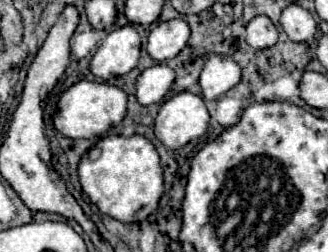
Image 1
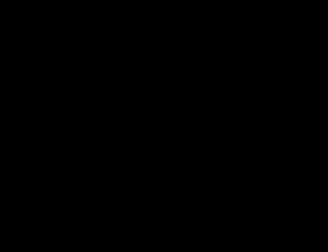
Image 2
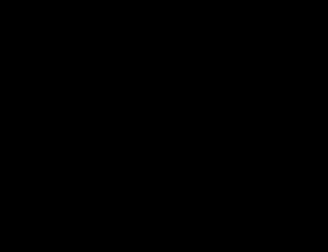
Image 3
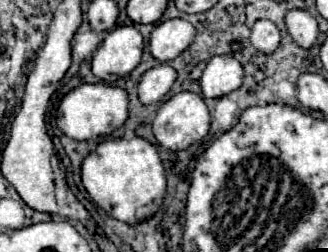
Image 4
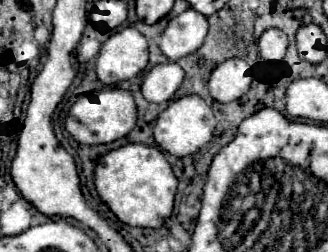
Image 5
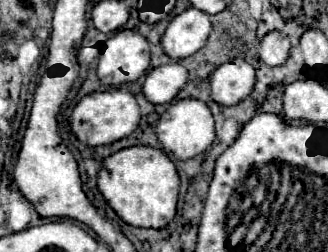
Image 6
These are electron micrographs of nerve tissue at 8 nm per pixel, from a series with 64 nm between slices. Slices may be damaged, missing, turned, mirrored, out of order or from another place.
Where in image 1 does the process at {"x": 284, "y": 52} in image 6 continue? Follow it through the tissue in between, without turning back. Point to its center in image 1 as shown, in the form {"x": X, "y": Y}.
{"x": 261, "y": 33}

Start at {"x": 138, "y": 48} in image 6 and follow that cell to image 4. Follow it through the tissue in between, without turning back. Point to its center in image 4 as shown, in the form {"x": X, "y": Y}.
{"x": 119, "y": 54}

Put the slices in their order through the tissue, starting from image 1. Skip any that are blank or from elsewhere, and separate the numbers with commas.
1, 4, 5, 6

